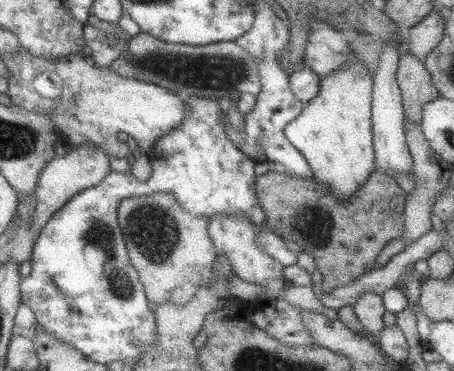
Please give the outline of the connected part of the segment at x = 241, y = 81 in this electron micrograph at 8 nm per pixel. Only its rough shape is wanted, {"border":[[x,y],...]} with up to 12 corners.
{"border":[[138,32],[108,68],[178,97],[259,93],[235,41],[166,43]]}

